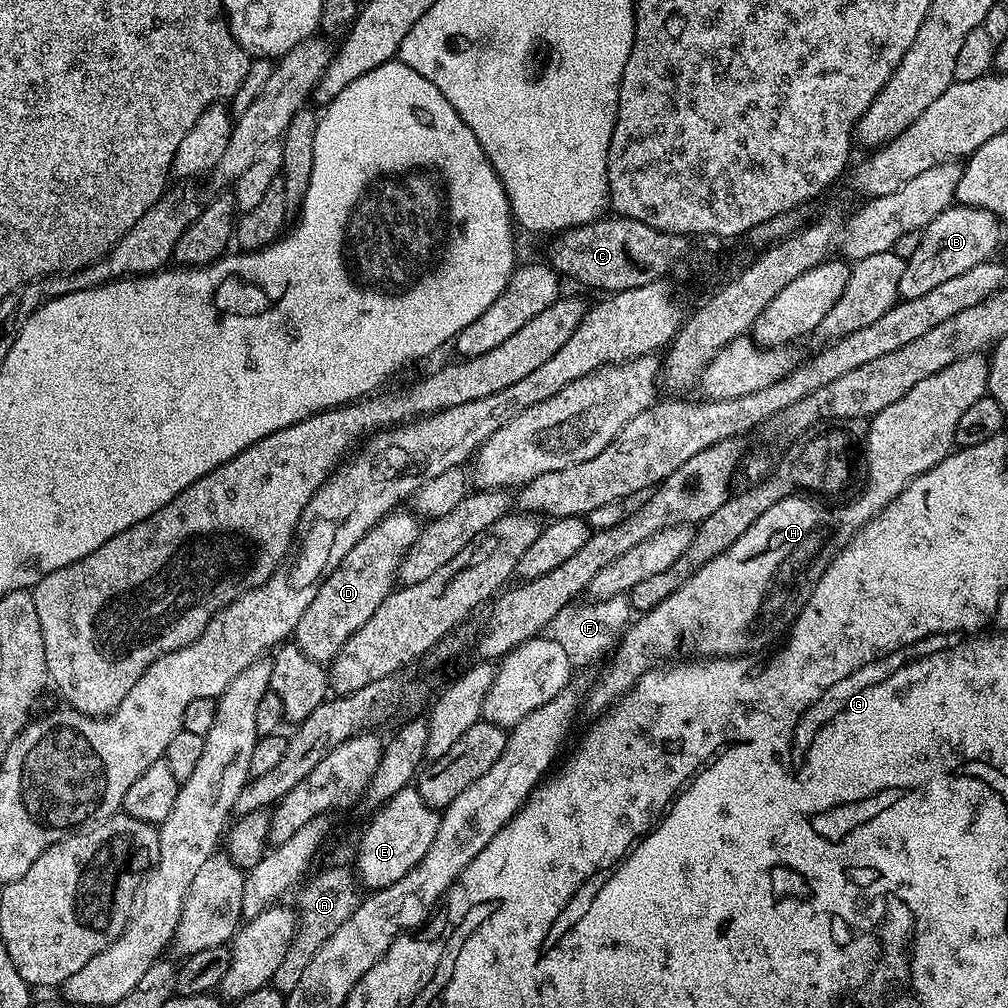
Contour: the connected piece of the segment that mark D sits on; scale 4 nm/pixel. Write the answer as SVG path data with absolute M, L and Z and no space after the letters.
M411 511L401 512L379 520L346 554L344 561L325 578L318 594L314 594L314 602L306 606L306 614L302 614L296 627L294 642L310 658L331 662L342 650L345 642L394 591L400 563L404 561L406 553L416 545L422 533L421 521Z

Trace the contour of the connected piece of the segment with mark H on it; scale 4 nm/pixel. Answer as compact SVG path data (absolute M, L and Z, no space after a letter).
M977 354L958 362L950 362L946 370L938 370L938 374L922 378L922 382L918 382L918 386L914 386L910 394L902 394L902 398L898 398L894 406L886 406L886 410L871 417L869 424L872 425L868 428L868 485L864 489L861 487L851 497L852 501L849 499L829 507L827 503L817 502L812 498L787 496L785 500L774 502L774 506L763 512L754 526L750 526L750 530L739 536L725 552L706 562L706 566L699 568L681 588L674 590L674 594L670 594L662 602L658 602L658 606L629 624L615 645L616 657L609 662L608 669L601 674L592 693L589 696L587 693L586 708L596 712L595 714L611 708L625 692L634 687L644 672L657 662L672 658L667 656L674 655L680 644L684 648L693 648L697 652L695 655L700 658L744 658L752 654L748 652L762 651L767 644L775 645L791 629L792 623L806 606L818 578L822 578L833 558L890 501L898 498L900 491L911 480L942 462L953 451L958 418L962 418L967 408L974 406L974 402L978 402L978 398L985 396L988 391L988 361L987 355Z

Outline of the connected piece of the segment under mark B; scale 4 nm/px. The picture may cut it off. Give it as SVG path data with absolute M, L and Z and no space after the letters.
M956 202L942 210L922 229L918 250L907 257L900 283L901 297L906 300L922 298L922 294L930 294L934 286L942 286L942 282L958 278L958 274L966 274L970 266L978 266L989 259L1000 244L1000 227L1001 221L985 208L971 208Z

